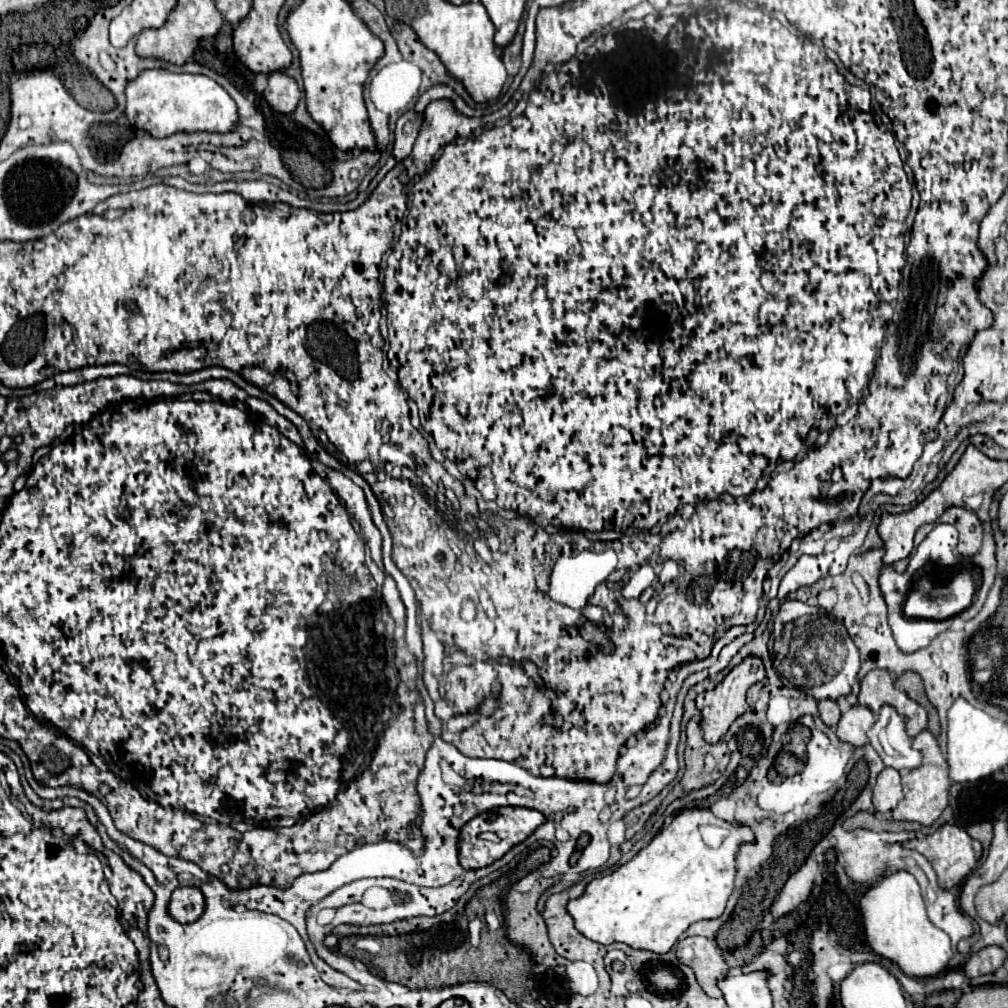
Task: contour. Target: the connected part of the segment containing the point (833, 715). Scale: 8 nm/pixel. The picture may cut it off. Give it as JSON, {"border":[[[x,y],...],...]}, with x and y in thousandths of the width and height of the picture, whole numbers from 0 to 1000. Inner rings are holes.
{"border":[[[813,694],[812,696],[812,704],[813,704],[813,712],[819,720],[829,720],[833,714],[833,702],[827,694]]]}

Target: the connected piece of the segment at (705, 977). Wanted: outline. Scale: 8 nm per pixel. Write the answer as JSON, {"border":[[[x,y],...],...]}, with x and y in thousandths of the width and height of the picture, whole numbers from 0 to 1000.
{"border":[[[688,929],[688,931],[679,931],[673,935],[671,948],[677,956],[685,958],[690,966],[692,976],[696,982],[706,988],[714,990],[716,984],[712,980],[712,974],[722,966],[722,958],[716,950],[716,942],[710,938],[710,935]]]}

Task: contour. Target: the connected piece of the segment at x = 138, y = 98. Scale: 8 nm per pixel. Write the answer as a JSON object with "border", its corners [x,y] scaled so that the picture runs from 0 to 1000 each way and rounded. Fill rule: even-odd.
{"border":[[[151,67],[151,69],[141,69],[133,79],[127,81],[125,85],[125,109],[123,109],[129,125],[137,129],[145,129],[147,133],[155,137],[163,137],[175,131],[228,131],[236,123],[236,111],[234,103],[228,97],[228,93],[214,83],[210,77],[200,75],[200,73],[181,73],[181,71],[171,71],[165,67]]]}

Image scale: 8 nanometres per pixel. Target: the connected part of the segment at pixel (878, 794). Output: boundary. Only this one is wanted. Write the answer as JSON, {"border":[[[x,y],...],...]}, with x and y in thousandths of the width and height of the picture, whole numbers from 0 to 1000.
{"border":[[[877,762],[871,768],[871,774],[867,778],[867,804],[869,806],[883,806],[891,796],[895,794],[895,780],[893,780],[893,768],[887,762]]]}

